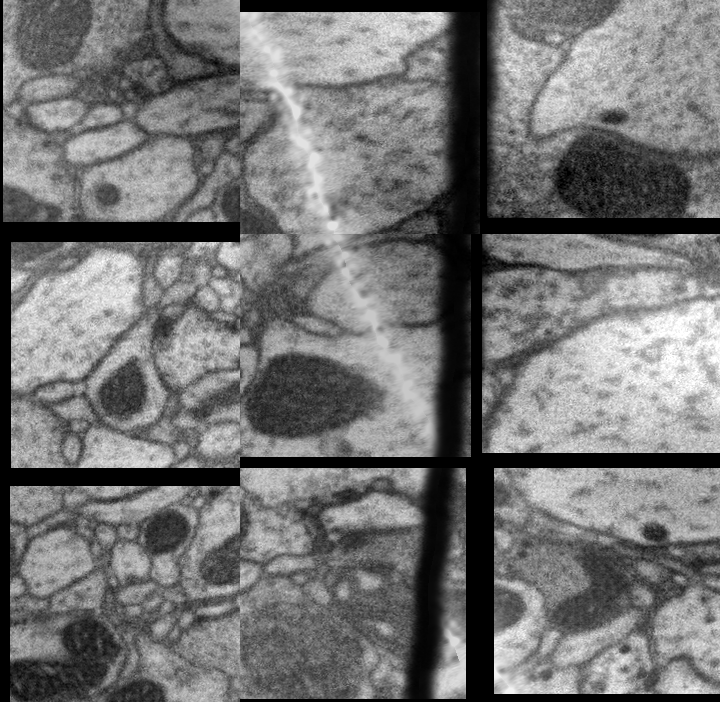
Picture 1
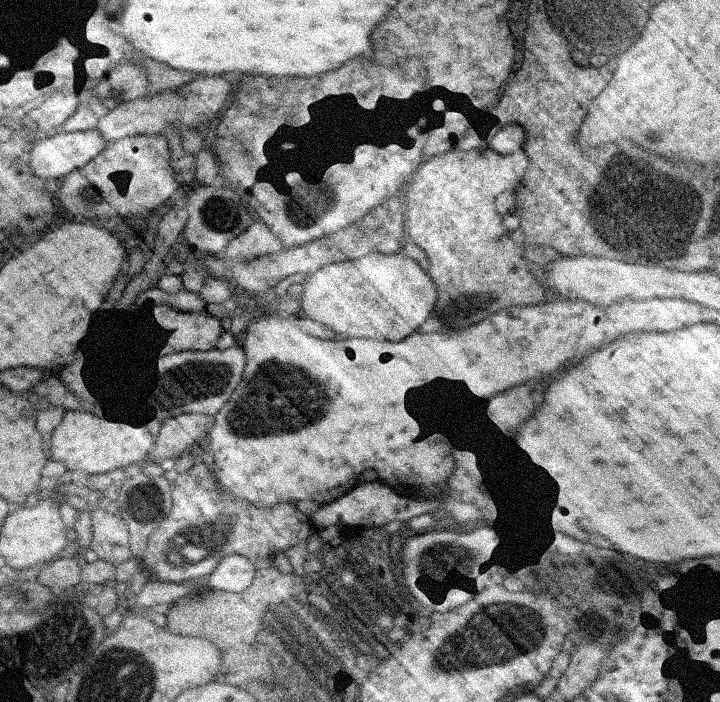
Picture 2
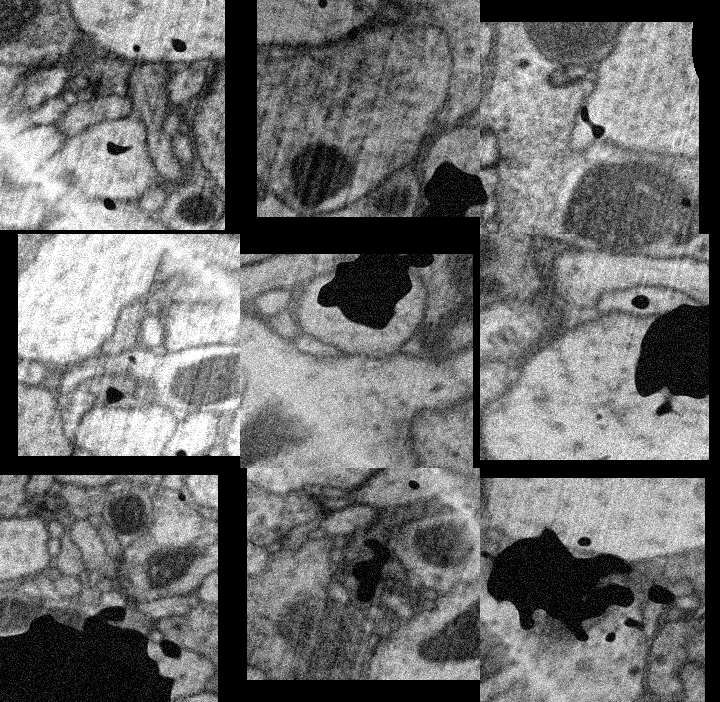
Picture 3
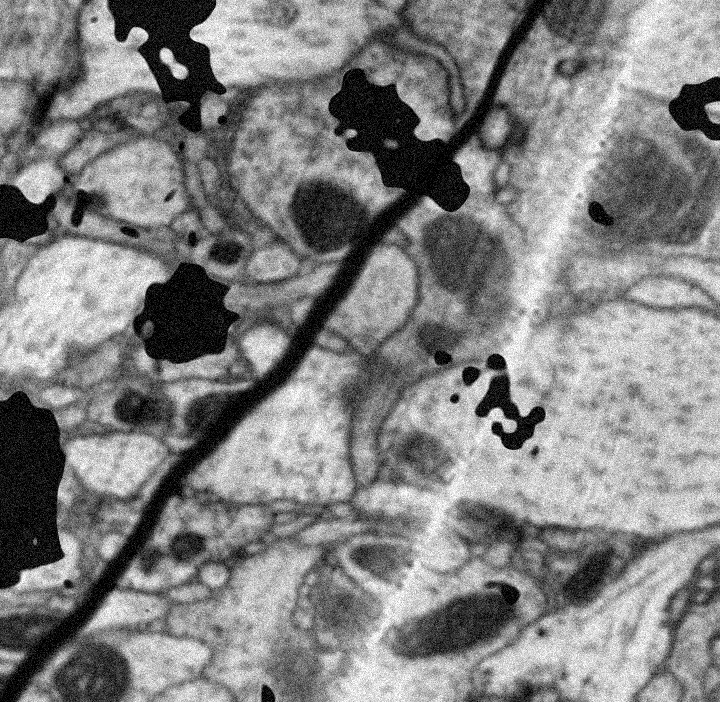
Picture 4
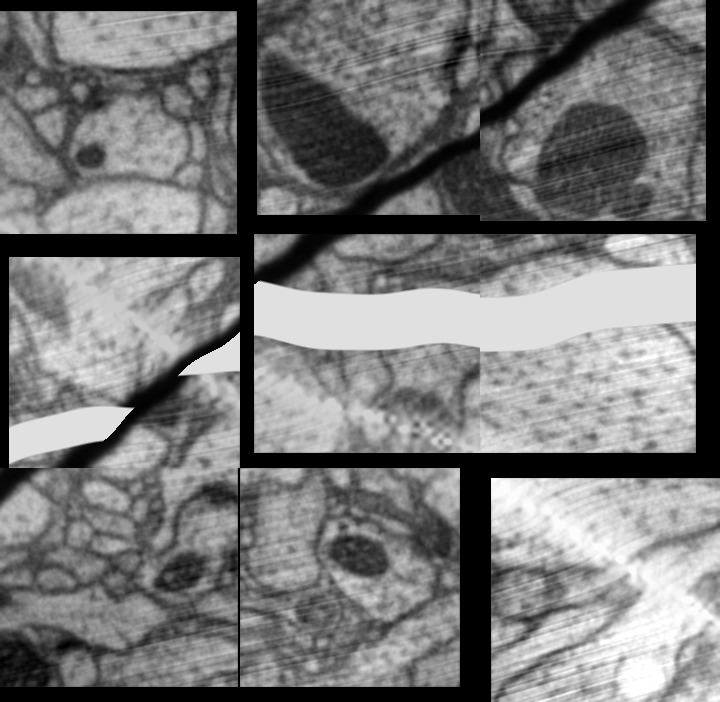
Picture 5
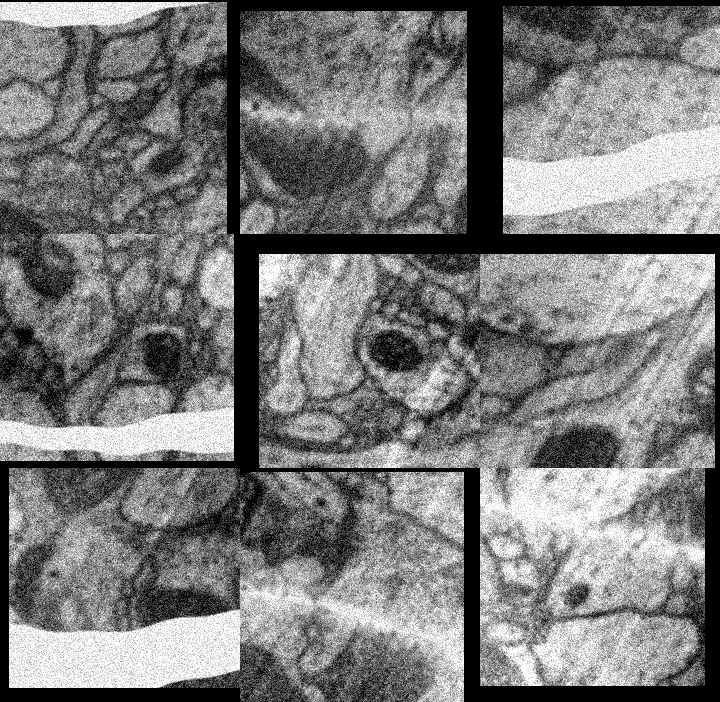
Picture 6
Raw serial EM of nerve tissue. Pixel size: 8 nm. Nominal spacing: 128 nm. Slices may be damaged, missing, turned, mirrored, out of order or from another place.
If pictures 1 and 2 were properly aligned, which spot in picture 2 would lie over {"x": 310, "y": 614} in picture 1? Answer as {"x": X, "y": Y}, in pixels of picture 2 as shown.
{"x": 303, "y": 608}

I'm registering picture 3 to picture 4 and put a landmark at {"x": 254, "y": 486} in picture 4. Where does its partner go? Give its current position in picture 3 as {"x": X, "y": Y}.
{"x": 292, "y": 472}

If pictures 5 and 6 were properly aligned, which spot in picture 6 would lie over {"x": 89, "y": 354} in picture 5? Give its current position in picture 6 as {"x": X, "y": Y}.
{"x": 58, "y": 292}

